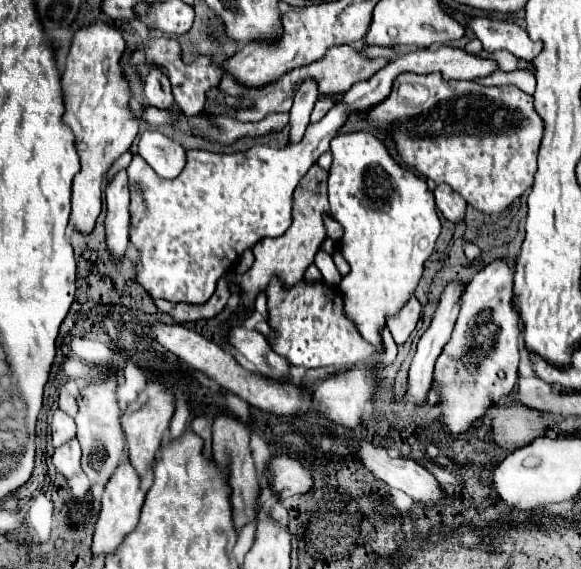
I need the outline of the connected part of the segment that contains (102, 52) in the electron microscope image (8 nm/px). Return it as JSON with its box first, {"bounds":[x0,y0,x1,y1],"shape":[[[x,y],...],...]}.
{"bounds":[63,20,139,234],"shape":[[[95,20],[75,32],[71,50],[67,54],[67,68],[63,72],[65,92],[65,116],[63,120],[75,134],[75,146],[81,158],[81,172],[73,178],[73,210],[75,228],[89,234],[103,206],[101,180],[109,166],[131,148],[137,132],[139,118],[131,112],[129,84],[121,68],[121,56],[125,54],[125,40],[121,32],[103,20]]]}

